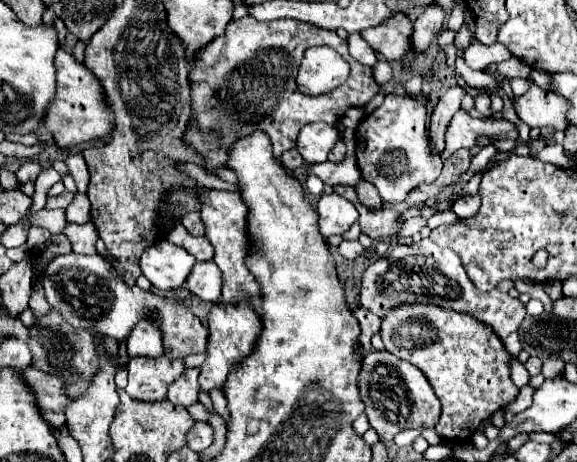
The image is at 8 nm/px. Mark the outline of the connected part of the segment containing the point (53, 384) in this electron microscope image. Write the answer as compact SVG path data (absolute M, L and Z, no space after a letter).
M32 366L22 372L24 372L24 380L30 384L32 392L36 394L38 406L44 418L48 420L48 424L52 424L54 428L64 426L66 424L64 408L68 404L68 390L64 378L52 376L48 372L40 372L38 368Z

